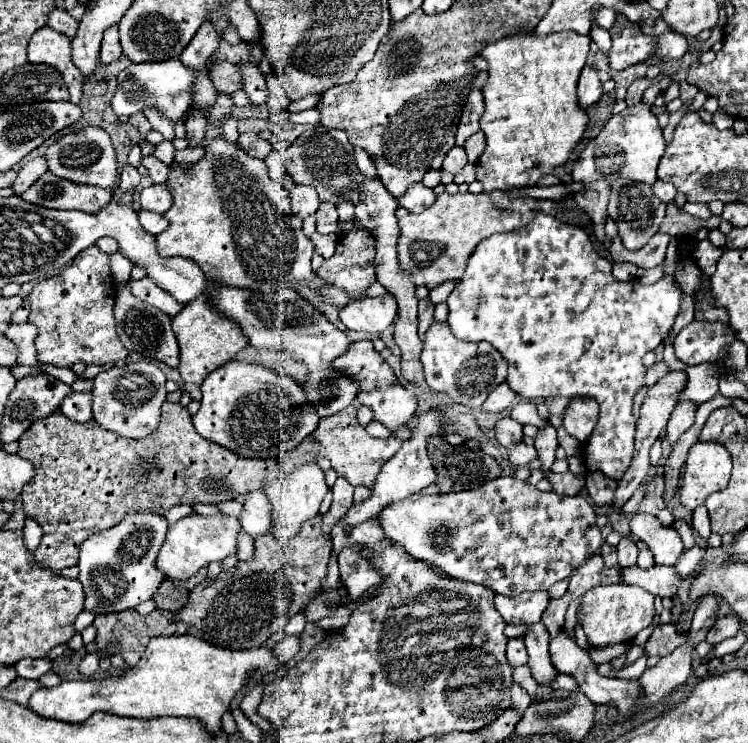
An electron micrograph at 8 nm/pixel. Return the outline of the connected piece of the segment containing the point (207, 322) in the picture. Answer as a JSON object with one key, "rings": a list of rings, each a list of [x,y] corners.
{"rings":[[[205,296],[195,298],[173,320],[173,332],[177,336],[179,350],[181,350],[177,370],[183,380],[183,392],[187,392],[191,400],[201,400],[199,388],[207,374],[211,374],[213,370],[217,370],[217,366],[223,366],[225,362],[235,358],[235,354],[247,346],[247,338],[243,336],[239,326],[223,318],[221,314],[215,314],[215,310],[207,304],[209,302]]]}

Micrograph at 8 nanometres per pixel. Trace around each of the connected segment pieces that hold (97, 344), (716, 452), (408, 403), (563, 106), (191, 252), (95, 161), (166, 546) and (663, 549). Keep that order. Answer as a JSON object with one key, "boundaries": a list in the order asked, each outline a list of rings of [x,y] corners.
{"boundaries":[[[[97,246],[83,250],[83,254],[79,254],[79,258],[75,258],[75,262],[59,276],[39,282],[27,296],[31,306],[29,322],[39,330],[35,338],[39,362],[71,368],[75,362],[107,366],[111,362],[125,360],[129,352],[115,332],[115,290],[109,254],[101,252]]],[[[697,442],[683,464],[679,500],[695,510],[711,492],[723,490],[731,476],[731,454],[717,442]]],[[[369,340],[363,342],[353,342],[351,350],[347,350],[341,358],[335,360],[333,364],[339,370],[347,370],[349,376],[353,376],[359,382],[359,402],[363,406],[369,406],[373,410],[373,420],[381,422],[383,426],[387,426],[391,432],[397,430],[399,426],[409,426],[417,414],[417,402],[419,398],[415,394],[411,394],[393,374],[393,370],[389,368],[387,362],[383,362],[383,358],[373,350],[373,344]]],[[[527,30],[499,38],[481,50],[481,58],[485,58],[489,64],[489,76],[483,86],[485,114],[481,118],[481,130],[487,138],[487,148],[475,168],[477,180],[483,184],[485,192],[535,186],[543,174],[551,174],[555,166],[569,160],[571,150],[583,138],[587,126],[587,114],[585,110],[579,110],[577,104],[577,78],[585,68],[589,44],[591,38],[573,30],[547,36],[537,36],[533,30]]],[[[223,136],[213,138],[205,146],[205,156],[189,168],[171,166],[167,188],[173,196],[173,206],[167,210],[167,230],[157,236],[157,250],[161,256],[193,258],[201,270],[227,286],[251,288],[259,292],[279,290],[287,286],[307,286],[319,278],[311,268],[315,248],[301,232],[301,218],[291,214],[289,192],[267,174],[265,160],[251,158],[239,150],[239,142],[227,142]]],[[[85,126],[75,132],[69,132],[61,136],[57,142],[53,142],[45,152],[49,172],[53,172],[59,178],[67,178],[75,184],[89,184],[99,186],[105,190],[115,190],[119,172],[117,172],[117,160],[115,160],[115,148],[111,144],[109,134],[103,128],[97,126]]],[[[225,514],[185,516],[185,518],[181,518],[181,520],[177,520],[175,524],[169,526],[167,538],[165,538],[165,542],[159,550],[159,556],[157,556],[157,566],[169,578],[187,580],[199,568],[203,568],[211,562],[221,562],[227,556],[235,554],[239,532],[241,532],[241,526],[239,526],[239,520],[235,516],[225,516]]],[[[635,514],[631,518],[631,534],[647,544],[657,564],[673,566],[683,554],[683,540],[671,526],[663,526],[655,516]]]]}

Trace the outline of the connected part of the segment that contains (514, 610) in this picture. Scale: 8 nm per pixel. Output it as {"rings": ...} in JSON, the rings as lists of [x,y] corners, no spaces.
{"rings":[[[549,592],[519,594],[515,598],[495,596],[495,608],[507,624],[535,624],[541,620],[545,606],[549,604]]]}

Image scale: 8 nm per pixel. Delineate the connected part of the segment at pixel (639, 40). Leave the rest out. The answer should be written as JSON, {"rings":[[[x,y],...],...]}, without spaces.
{"rings":[[[617,16],[611,28],[613,48],[609,52],[609,64],[613,70],[625,70],[627,66],[645,62],[655,52],[655,38],[641,32],[641,28],[629,22],[625,16]]]}

